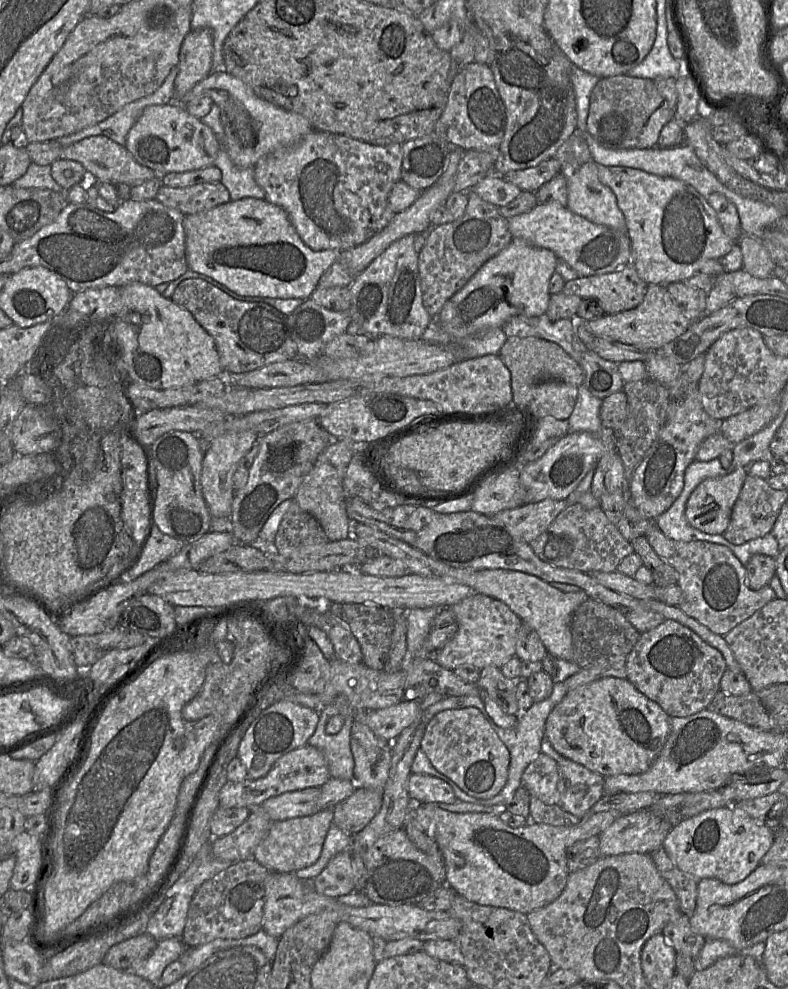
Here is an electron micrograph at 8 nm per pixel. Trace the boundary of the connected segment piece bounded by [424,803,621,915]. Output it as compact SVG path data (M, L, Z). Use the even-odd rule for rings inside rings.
M424 803L426 814L432 819L432 836L435 839L439 850L443 856L446 866L446 882L456 893L460 894L466 900L485 906L502 907L509 910L517 911L525 915L532 911L538 910L542 907L554 902L562 893L567 884L568 869L567 869L567 850L576 842L588 839L593 836L598 836L604 832L613 822L617 820L621 815L617 812L598 812L590 814L581 820L581 822L572 827L554 827L547 824L537 824L528 822L523 827L513 828L504 823L497 815L489 813L455 813L443 810L437 806L437 803Z

